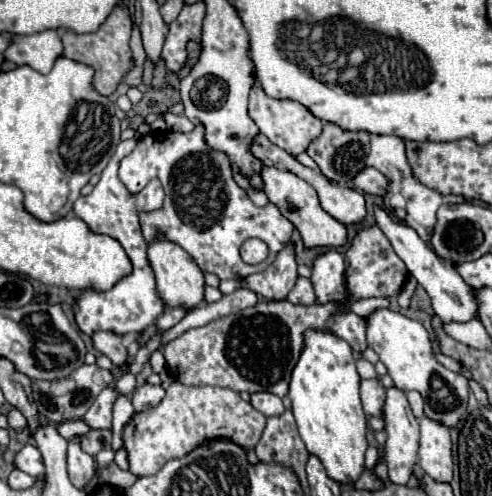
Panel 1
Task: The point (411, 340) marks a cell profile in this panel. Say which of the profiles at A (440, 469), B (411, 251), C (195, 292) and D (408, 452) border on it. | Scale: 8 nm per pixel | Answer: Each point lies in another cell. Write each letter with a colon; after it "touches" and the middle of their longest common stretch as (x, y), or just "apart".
A: touches (437, 420)
B: apart
C: apart
D: touches (400, 388)

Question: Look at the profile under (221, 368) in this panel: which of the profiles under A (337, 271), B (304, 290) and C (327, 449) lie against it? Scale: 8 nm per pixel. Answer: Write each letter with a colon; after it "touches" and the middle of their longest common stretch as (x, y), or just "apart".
A: touches (327, 300)
B: touches (299, 303)
C: touches (300, 353)

